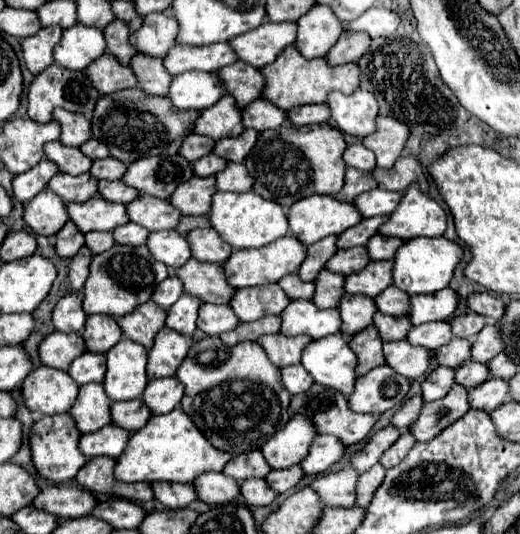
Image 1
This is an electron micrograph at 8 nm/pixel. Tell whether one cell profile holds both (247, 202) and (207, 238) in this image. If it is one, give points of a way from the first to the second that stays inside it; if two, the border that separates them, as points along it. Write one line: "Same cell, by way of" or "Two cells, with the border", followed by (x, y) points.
Two cells, with the border (212, 227), (221, 235), (221, 238), (223, 238), (225, 242), (228, 242), (232, 246), (232, 249), (234, 251)

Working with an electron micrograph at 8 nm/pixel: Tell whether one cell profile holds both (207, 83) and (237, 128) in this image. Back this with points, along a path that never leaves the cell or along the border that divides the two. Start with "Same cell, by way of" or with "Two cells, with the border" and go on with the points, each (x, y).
Two cells, with the border (200, 111), (206, 110), (207, 108), (214, 106), (215, 104), (217, 104), (217, 102), (219, 102), (221, 98), (223, 98), (223, 96), (228, 95)

